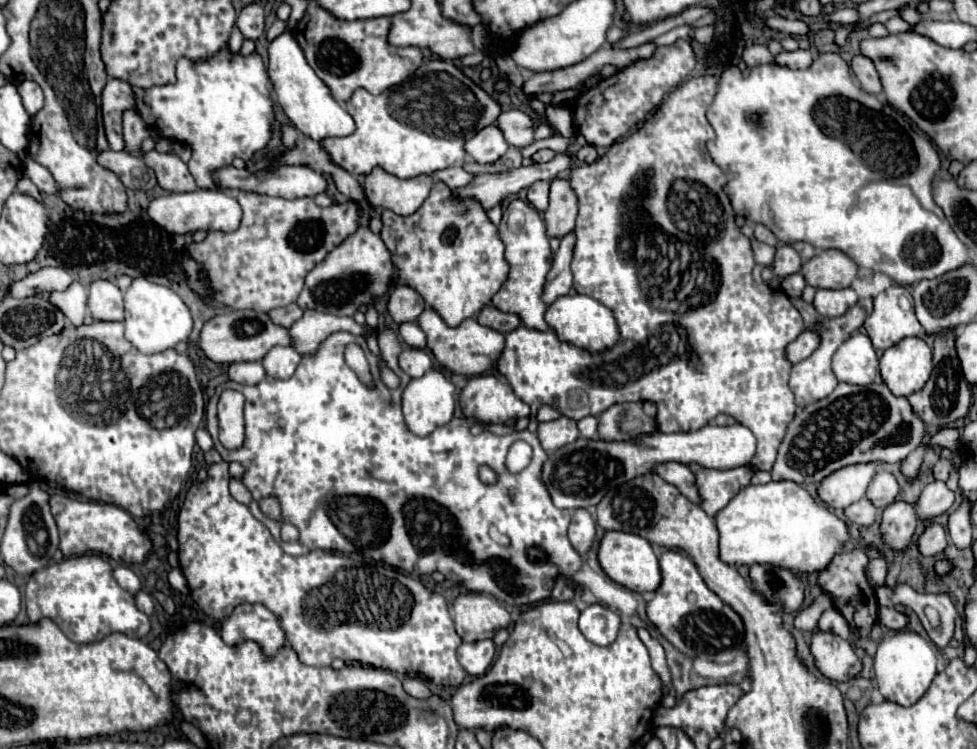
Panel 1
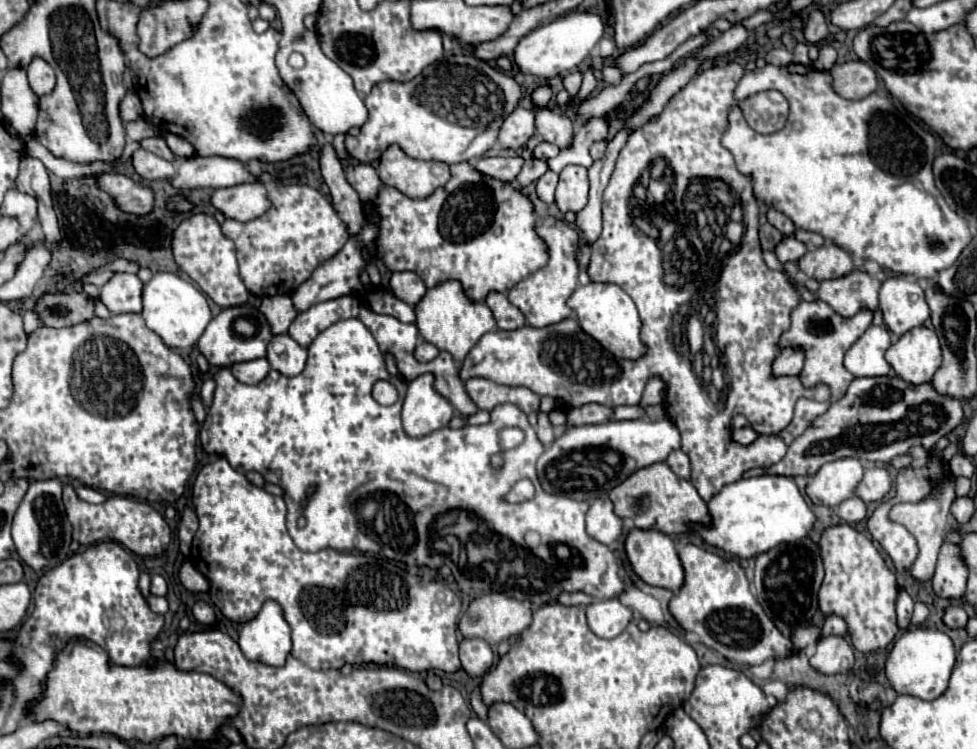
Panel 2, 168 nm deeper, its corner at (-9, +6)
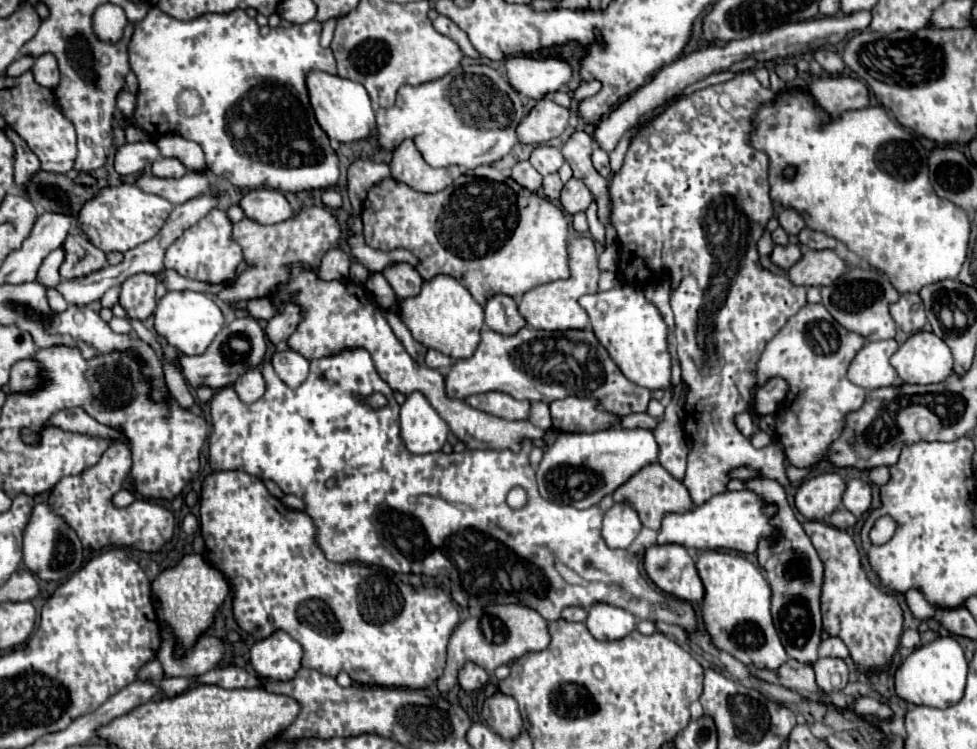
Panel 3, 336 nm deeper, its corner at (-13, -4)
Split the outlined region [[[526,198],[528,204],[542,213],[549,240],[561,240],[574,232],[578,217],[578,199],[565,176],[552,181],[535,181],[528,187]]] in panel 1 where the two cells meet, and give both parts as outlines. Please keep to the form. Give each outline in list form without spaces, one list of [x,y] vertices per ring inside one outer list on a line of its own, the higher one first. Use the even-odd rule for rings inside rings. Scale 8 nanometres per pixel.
[[[565,176],[551,181],[548,208],[542,215],[549,240],[561,240],[574,232],[578,217],[578,199]]]
[[[539,180],[528,187],[526,198],[528,204],[543,213],[548,208],[551,181]]]

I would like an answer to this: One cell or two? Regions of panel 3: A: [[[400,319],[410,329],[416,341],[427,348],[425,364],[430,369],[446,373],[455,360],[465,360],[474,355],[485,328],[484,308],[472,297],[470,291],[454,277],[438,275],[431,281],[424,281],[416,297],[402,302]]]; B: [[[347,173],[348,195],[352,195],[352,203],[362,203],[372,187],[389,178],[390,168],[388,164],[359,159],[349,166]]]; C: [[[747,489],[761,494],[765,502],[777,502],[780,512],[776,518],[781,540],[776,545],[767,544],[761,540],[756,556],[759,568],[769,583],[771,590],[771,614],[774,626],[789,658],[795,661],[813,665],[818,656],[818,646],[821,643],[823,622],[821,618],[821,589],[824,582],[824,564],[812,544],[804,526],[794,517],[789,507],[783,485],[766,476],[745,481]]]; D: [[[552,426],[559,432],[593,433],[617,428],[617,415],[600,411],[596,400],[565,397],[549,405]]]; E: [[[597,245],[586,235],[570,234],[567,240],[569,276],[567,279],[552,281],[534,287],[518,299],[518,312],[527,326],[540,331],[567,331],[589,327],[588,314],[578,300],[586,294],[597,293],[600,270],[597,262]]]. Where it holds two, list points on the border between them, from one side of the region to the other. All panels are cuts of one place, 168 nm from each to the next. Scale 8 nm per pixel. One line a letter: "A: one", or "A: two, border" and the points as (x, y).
A: two, border (427, 349), (433, 348), (454, 360)
B: one
C: one
D: one
E: one

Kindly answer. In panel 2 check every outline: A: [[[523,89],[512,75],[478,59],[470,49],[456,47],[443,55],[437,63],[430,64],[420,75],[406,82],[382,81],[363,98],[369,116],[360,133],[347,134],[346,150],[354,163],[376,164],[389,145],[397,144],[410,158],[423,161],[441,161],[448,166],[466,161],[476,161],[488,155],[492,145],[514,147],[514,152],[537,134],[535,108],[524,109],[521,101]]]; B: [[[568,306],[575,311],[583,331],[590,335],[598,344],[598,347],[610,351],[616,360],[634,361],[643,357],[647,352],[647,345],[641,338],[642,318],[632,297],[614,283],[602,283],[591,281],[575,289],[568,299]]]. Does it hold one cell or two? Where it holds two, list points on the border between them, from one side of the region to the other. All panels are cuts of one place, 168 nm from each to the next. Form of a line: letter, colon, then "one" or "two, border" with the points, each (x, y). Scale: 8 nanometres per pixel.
A: two, border (520, 104), (503, 120), (497, 134), (497, 144)
B: one

